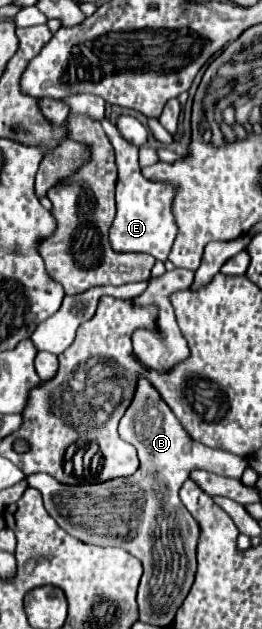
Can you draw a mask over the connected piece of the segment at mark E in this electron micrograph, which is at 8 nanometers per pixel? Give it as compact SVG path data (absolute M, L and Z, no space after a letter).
M106 116L102 118L102 128L116 150L116 166L118 166L118 184L116 184L118 214L110 228L112 250L114 252L146 252L146 254L152 254L156 260L166 262L170 246L176 236L176 224L174 224L174 216L170 208L174 188L162 182L150 182L140 174L138 148L128 144Z

